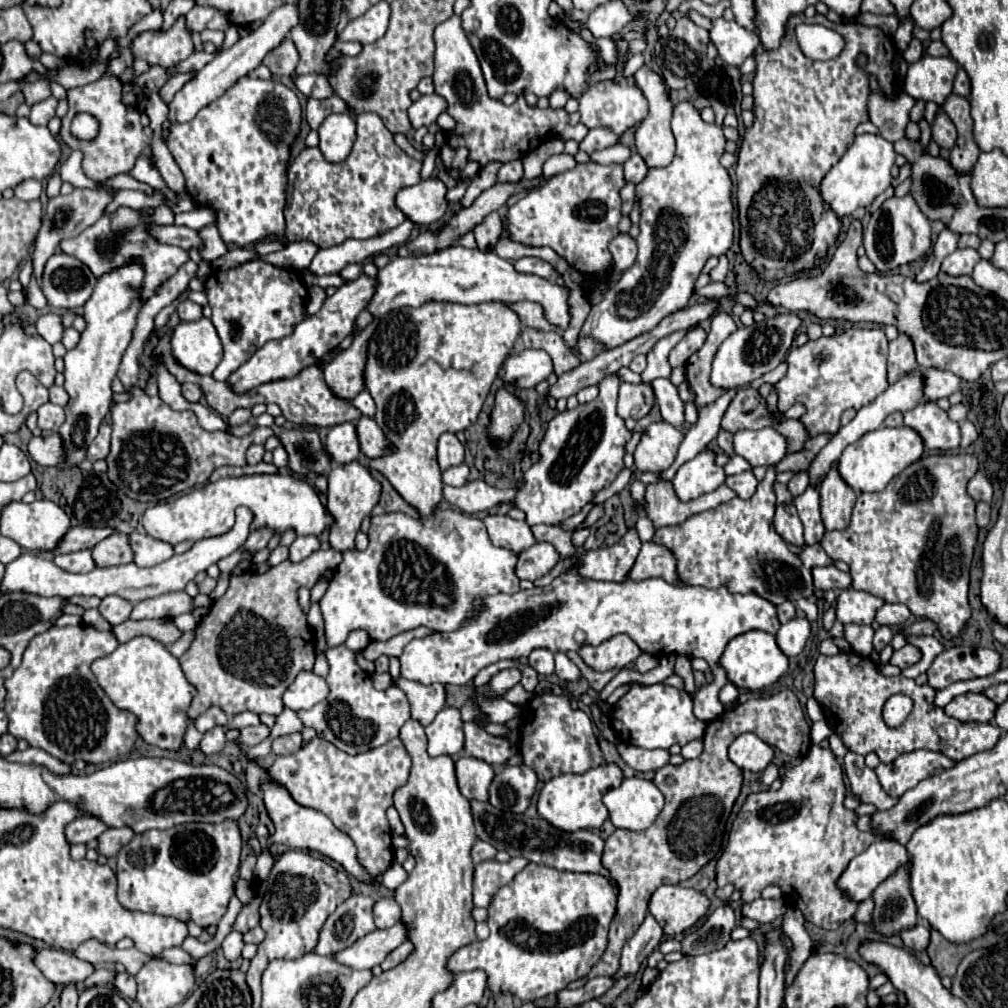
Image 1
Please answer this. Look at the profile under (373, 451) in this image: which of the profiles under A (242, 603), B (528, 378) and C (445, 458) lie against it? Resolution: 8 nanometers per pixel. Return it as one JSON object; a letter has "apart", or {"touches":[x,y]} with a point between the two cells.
{"A":"apart","B":"apart","C":"apart"}

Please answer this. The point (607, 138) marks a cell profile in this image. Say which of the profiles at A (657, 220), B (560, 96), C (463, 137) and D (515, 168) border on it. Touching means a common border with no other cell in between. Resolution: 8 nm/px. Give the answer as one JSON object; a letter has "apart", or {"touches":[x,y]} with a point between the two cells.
{"A":"apart","B":"apart","C":{"touches":[584,136]},"D":"apart"}

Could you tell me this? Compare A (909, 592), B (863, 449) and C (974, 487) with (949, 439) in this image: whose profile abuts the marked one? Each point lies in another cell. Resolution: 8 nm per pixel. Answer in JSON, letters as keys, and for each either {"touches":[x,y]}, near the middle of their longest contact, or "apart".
{"A":{"touches":[946,451]},"B":{"touches":[918,433]},"C":"apart"}

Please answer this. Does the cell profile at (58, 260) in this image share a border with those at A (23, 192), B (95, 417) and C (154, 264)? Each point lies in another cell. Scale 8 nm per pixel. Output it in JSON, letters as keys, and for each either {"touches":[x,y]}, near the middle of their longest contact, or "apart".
{"A":"apart","B":{"touches":[90,295]},"C":{"touches":[80,261]}}

